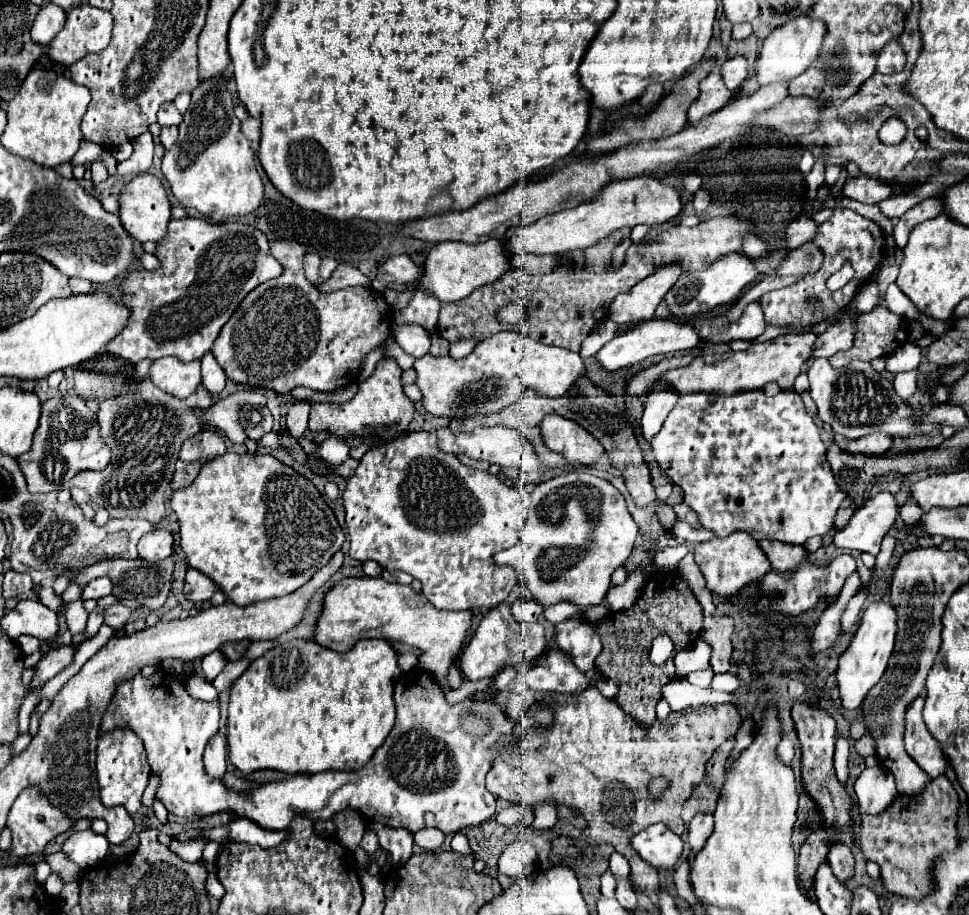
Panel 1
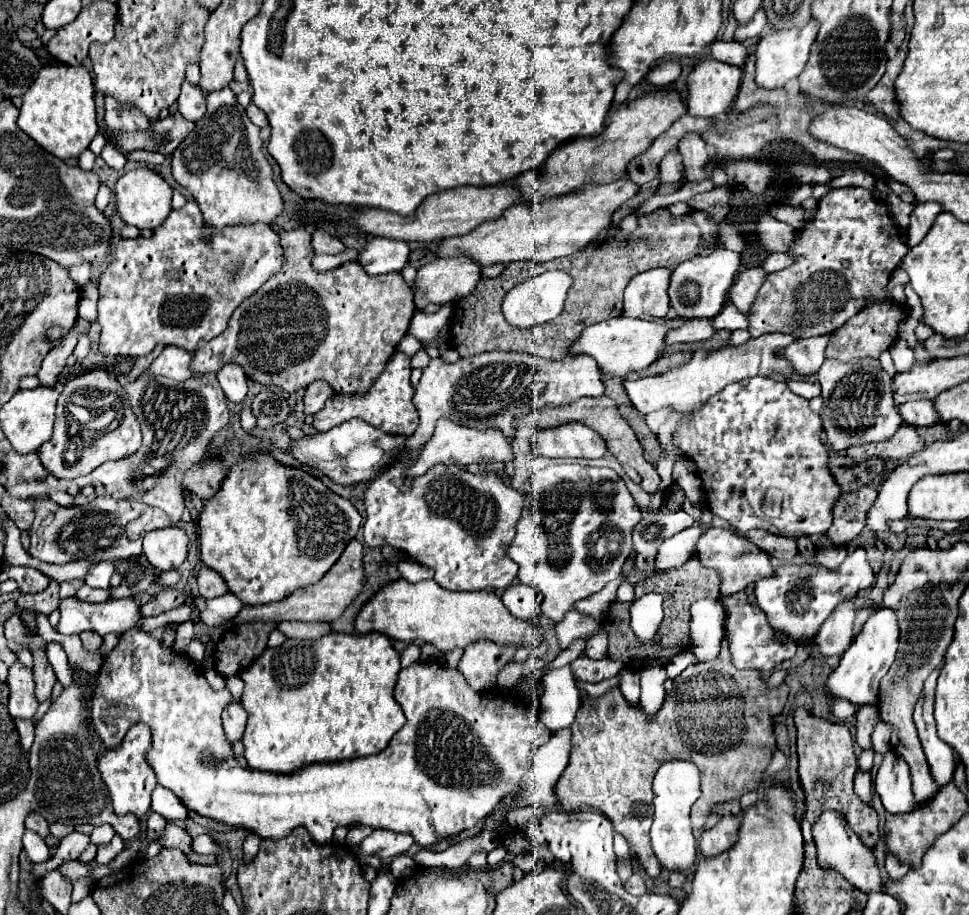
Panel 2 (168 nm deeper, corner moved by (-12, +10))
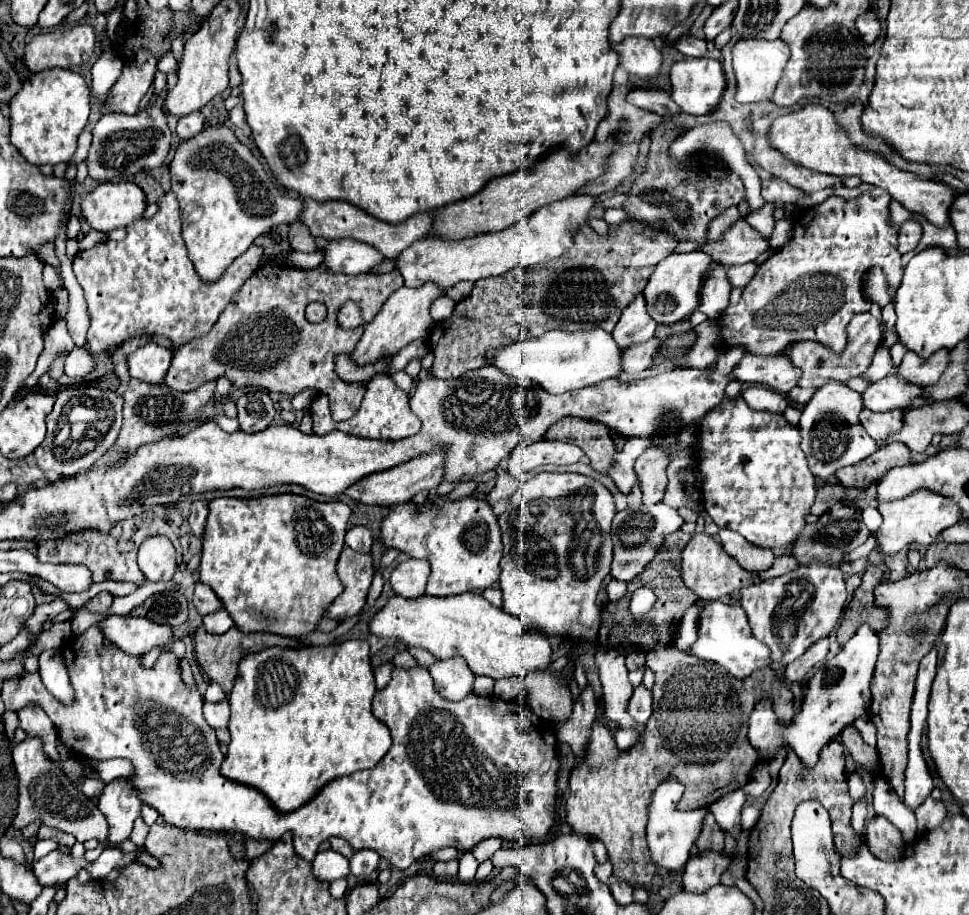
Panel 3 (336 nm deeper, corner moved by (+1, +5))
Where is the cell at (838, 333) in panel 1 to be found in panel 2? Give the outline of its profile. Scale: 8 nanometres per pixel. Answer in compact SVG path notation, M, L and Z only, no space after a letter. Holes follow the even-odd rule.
M815 336L815 338L801 338L795 340L795 344L789 344L783 348L783 356L791 360L791 366L797 374L815 374L819 372L823 360L825 360L825 348L829 344L831 336Z

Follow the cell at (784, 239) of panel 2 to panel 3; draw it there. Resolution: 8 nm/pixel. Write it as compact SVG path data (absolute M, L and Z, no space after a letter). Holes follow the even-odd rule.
M736 221L730 229L724 231L718 241L702 247L702 251L708 253L714 263L720 265L742 265L754 261L766 249L768 243L746 221Z

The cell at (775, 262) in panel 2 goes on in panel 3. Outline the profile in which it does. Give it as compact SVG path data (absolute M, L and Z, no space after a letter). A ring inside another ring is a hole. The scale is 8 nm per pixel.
M746 263L746 265L730 267L730 269L726 271L726 275L728 275L728 279L730 279L730 285L732 285L732 287L746 287L748 281L754 277L754 273L756 273L758 267L760 267L758 263Z

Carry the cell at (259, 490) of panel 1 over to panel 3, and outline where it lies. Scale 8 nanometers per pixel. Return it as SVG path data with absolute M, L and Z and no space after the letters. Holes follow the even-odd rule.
M274 495L260 499L214 499L208 505L206 533L202 541L202 563L198 581L214 589L242 633L276 633L282 637L304 637L318 629L328 605L344 591L336 563L344 547L350 507L342 501L312 501L302 495Z

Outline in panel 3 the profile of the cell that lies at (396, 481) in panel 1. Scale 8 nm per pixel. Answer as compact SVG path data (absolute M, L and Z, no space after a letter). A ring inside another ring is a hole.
M446 497L430 499L430 511L424 505L404 503L392 505L388 517L382 521L382 541L388 547L406 551L410 557L428 559L432 573L426 585L426 595L448 597L492 587L500 577L502 541L498 519L486 501L464 497L460 501L446 501Z

